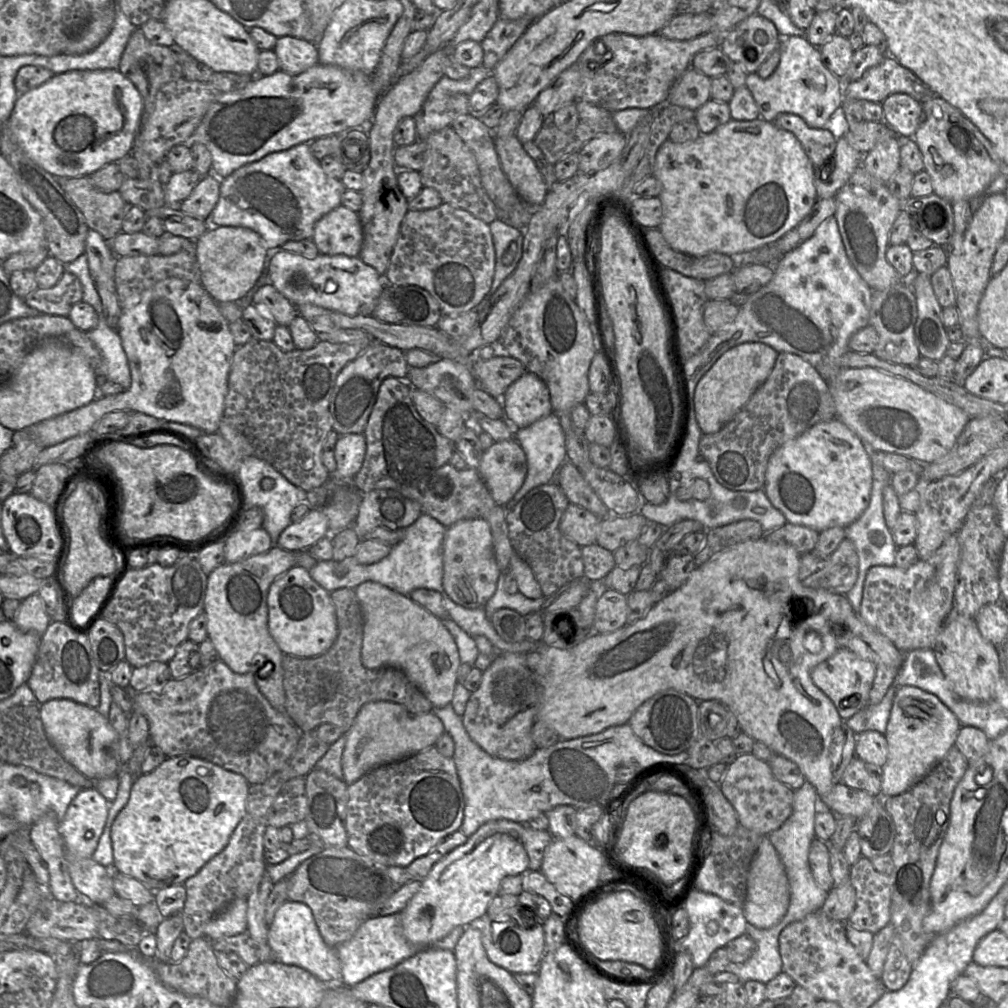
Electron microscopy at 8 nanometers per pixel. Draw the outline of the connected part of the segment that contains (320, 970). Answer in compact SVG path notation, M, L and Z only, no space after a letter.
M298 901L285 902L268 928L268 943L277 961L306 969L326 983L342 983L342 966L336 949L324 941L311 908Z

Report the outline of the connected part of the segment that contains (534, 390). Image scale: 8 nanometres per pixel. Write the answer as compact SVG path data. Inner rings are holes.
M528 371L505 391L502 406L505 419L515 429L525 428L553 412L547 385Z

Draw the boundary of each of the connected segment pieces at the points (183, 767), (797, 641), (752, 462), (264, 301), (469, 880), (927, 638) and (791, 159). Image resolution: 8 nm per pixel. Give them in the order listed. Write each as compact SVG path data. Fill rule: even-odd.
M191 756L167 758L148 774L134 779L130 797L111 827L113 871L134 878L152 891L182 884L219 854L246 812L250 784L240 774Z
M766 536L757 540L735 544L714 555L703 565L696 567L679 588L671 591L666 597L655 603L641 619L633 624L627 624L612 633L599 634L593 632L580 644L569 649L542 644L537 650L541 654L541 659L535 672L533 672L539 685L540 696L540 707L536 720L540 720L554 729L560 739L571 740L600 733L612 726L628 723L632 714L640 705L663 690L674 689L697 701L716 699L724 703L735 715L742 732L749 735L754 741L764 743L774 753L793 761L803 773L806 781L814 786L818 798L826 795L834 784L830 760L832 736L834 730L842 724L842 719L831 699L813 683L810 672L816 665L827 660L840 648L838 627L840 633L849 632L849 618L854 617L854 614L857 613L844 594L804 586L799 579L800 558L801 554L794 547L784 543L772 542ZM795 601L803 601L804 603L797 609L798 617L793 614L792 604ZM775 645L777 650L781 646L789 648L791 658L788 664L783 664L779 659L777 659L777 663L771 662L771 648Z
M779 353L769 377L746 405L720 431L702 433L699 452L725 488L761 490L769 458L777 448L812 426L835 418L837 412L829 385L818 371L796 354Z
M270 282L260 287L253 296L252 304L262 315L270 312L271 319L281 326L288 327L299 315L296 306L284 297Z
M500 819L485 823L467 841L440 859L422 880L420 890L400 912L403 934L413 944L431 946L457 926L475 925L485 917L501 881L528 870L523 844L526 824Z
M957 534L950 535L928 559L918 559L910 567L901 569L894 566L874 566L866 575L863 597L858 612L868 625L888 637L903 653L915 649L931 648L946 618L954 609L954 592L961 547Z
M761 117L754 120L730 119L710 133L701 133L697 139L684 143L675 143L670 139L665 140L656 154L653 175L662 184L659 198L662 202L663 217L658 228L673 249L691 256L704 256L712 252L738 255L772 243L788 231L795 229L818 199L815 187L815 166L804 151L801 142L792 132L779 128L773 122L766 121Z

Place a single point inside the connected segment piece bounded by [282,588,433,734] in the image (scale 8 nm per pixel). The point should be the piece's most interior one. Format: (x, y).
(331, 688)

